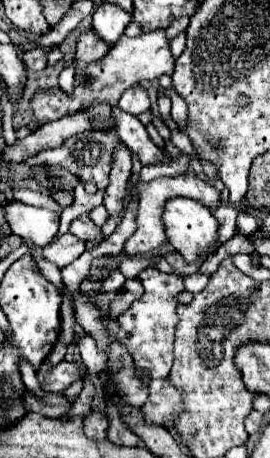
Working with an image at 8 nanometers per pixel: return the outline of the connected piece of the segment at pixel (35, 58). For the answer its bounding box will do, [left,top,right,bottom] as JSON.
[23,48,47,72]

